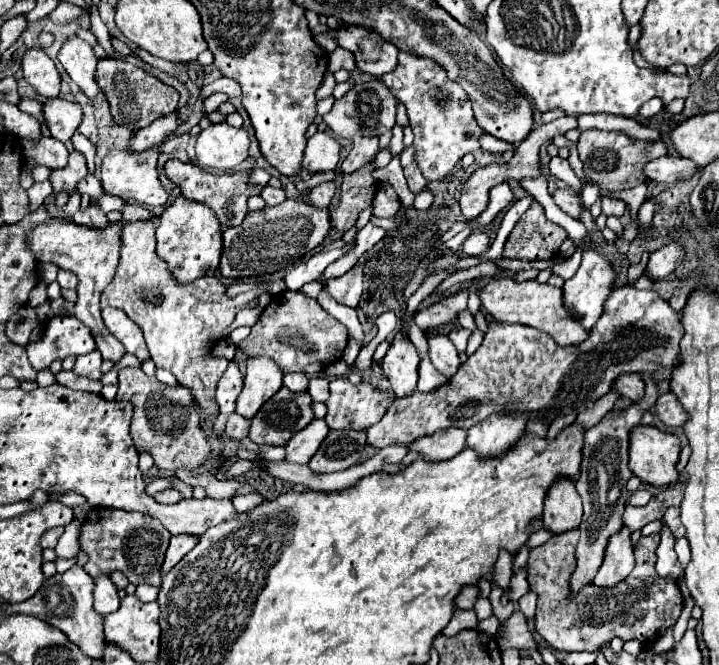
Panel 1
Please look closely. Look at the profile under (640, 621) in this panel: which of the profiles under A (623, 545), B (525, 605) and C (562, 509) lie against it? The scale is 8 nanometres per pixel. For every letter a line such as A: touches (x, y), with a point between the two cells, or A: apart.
A: touches (623, 579)
B: touches (535, 604)
C: touches (565, 532)

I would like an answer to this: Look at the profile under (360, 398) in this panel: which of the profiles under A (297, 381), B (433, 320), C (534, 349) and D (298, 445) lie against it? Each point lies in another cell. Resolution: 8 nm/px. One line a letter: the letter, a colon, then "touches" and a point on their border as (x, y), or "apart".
A: apart
B: apart
C: touches (382, 416)
D: touches (326, 424)

